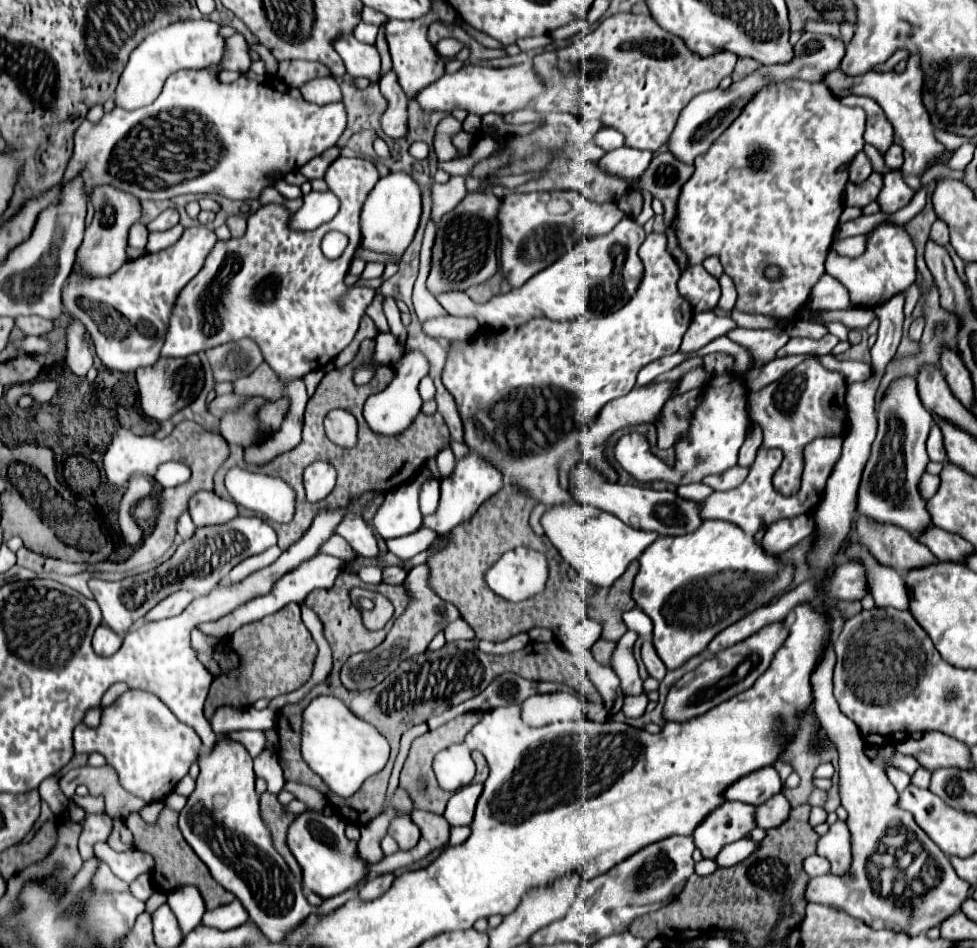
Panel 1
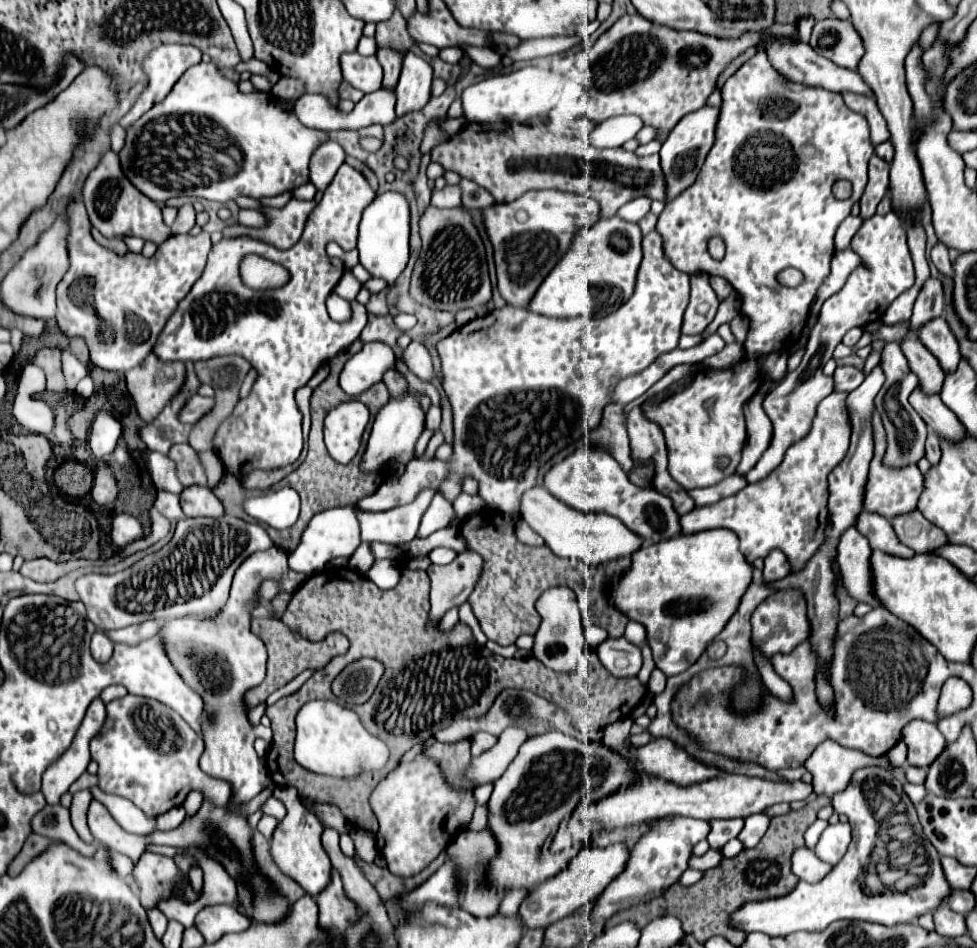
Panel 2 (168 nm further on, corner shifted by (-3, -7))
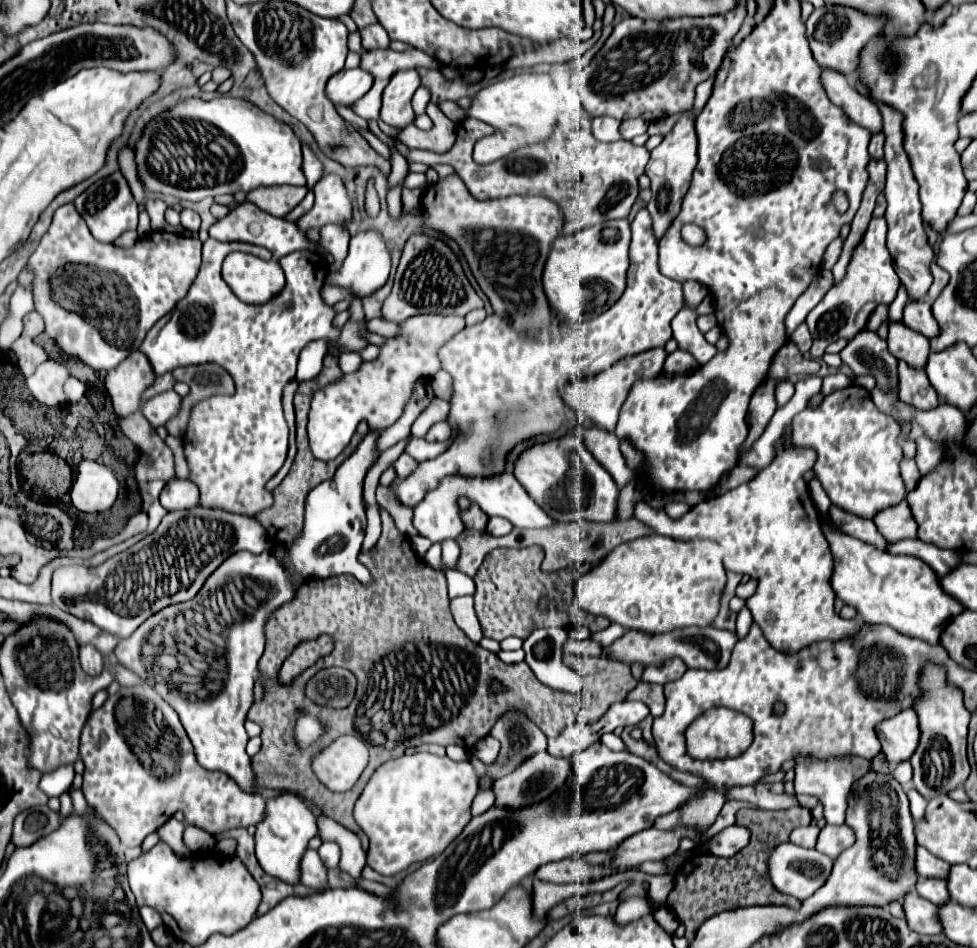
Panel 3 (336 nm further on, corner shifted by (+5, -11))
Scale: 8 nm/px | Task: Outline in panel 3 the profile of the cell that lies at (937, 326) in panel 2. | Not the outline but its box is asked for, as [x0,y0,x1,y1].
[903,302,939,340]

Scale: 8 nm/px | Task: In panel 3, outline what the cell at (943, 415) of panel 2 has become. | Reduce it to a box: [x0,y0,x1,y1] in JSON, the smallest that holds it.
[899,362,939,410]

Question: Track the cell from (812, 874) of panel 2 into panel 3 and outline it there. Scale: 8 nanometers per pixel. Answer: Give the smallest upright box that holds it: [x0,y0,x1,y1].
[769,842,833,900]

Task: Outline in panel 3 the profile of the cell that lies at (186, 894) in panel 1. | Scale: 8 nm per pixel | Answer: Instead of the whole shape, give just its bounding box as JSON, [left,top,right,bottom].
[157,818,191,858]

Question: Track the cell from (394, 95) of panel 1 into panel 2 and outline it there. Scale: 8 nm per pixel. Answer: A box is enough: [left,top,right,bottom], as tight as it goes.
[377,48,405,90]

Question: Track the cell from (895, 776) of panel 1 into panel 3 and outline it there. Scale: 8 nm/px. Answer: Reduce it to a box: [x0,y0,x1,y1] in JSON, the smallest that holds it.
[907,788,927,820]

